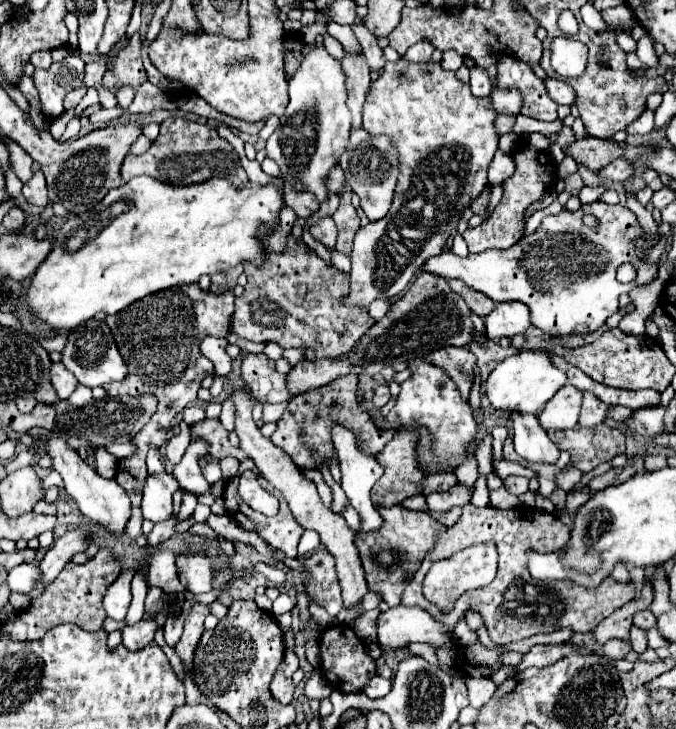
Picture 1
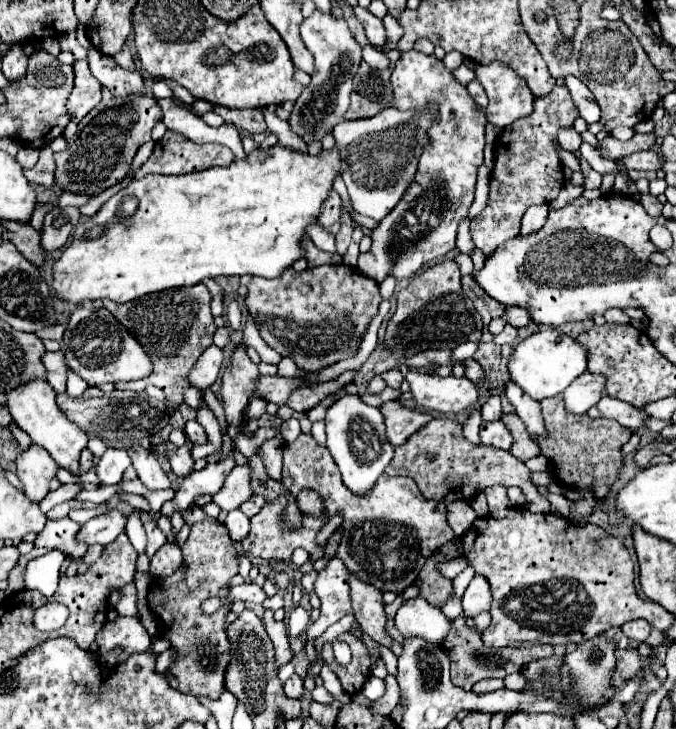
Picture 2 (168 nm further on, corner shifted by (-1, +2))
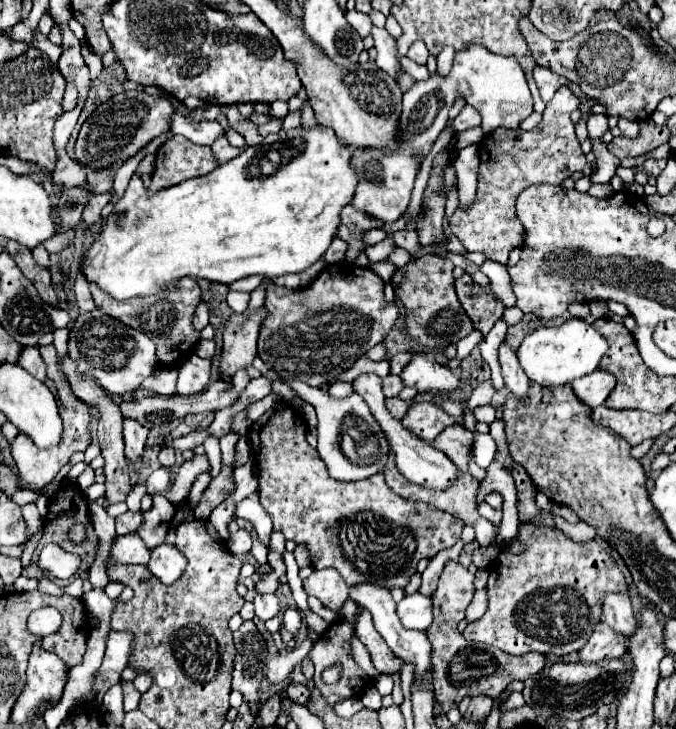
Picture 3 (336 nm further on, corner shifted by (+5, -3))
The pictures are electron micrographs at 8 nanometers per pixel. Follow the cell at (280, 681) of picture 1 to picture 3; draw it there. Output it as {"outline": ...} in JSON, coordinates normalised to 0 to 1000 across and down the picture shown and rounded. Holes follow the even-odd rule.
{"outline":[[[430,937],[428,945],[425,945],[425,956],[433,962],[433,964],[445,964],[445,967],[454,967],[457,964],[457,956],[460,956],[460,948],[454,940],[445,940],[445,937]]]}

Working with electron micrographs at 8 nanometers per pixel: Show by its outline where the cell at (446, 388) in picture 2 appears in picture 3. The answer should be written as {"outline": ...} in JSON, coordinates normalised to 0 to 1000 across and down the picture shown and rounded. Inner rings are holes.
{"outline":[[[611,481],[605,501],[593,509],[593,520],[602,531],[614,531],[623,536],[643,536],[643,539],[670,539],[679,517],[658,501],[635,492],[623,481]]]}

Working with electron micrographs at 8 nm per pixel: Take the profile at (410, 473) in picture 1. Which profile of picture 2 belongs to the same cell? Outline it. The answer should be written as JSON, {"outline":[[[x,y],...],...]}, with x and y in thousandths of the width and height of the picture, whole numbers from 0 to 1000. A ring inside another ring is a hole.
{"outline":[[[643,573],[632,579],[632,584],[614,593],[614,598],[608,598],[599,609],[587,612],[572,647],[611,656],[623,678],[632,686],[643,686],[643,689],[655,689],[655,686],[658,691],[673,686],[697,689],[720,667],[741,664],[747,669],[768,667],[777,678],[780,700],[786,702],[809,702],[815,697],[812,686],[794,675],[783,642],[768,628],[762,628],[756,620],[741,615],[700,612],[685,601],[682,582],[664,573]]]}

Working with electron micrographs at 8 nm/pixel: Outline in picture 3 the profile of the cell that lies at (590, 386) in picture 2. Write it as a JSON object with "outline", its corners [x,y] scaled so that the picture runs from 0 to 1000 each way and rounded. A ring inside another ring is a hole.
{"outline":[[[883,506],[854,523],[848,523],[851,542],[871,558],[886,558],[895,553],[901,539],[910,534],[910,517],[895,506]]]}

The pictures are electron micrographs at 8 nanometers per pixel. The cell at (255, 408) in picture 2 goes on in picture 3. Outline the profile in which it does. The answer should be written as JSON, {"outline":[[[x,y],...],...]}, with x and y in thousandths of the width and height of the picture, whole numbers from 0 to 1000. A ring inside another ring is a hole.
{"outline":[[[336,594],[324,602],[327,608],[327,621],[330,621],[330,638],[345,641],[345,630],[348,630],[348,608],[351,608],[351,594]]]}

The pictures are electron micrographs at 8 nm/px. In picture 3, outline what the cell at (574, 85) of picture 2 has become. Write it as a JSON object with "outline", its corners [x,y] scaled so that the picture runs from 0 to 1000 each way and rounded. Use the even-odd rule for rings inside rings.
{"outline":[[[877,158],[877,160],[871,160],[868,174],[871,174],[871,188],[874,191],[889,191],[901,177],[898,160],[895,158]]]}

